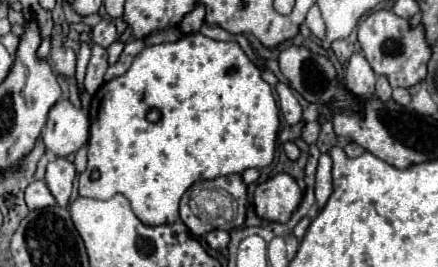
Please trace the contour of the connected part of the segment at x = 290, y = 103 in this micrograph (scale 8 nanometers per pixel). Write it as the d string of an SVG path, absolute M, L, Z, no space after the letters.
M284 83L276 85L276 93L278 93L278 101L280 101L280 109L284 113L284 119L288 121L288 125L296 125L302 119L302 107L300 107L298 99L292 95L290 87L286 87Z

